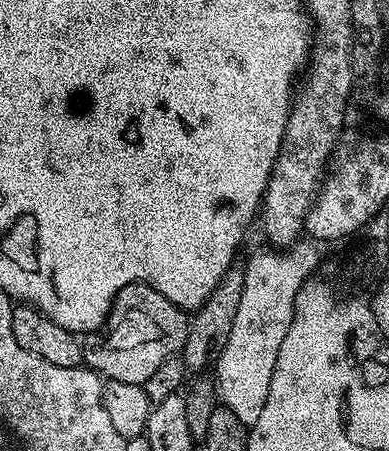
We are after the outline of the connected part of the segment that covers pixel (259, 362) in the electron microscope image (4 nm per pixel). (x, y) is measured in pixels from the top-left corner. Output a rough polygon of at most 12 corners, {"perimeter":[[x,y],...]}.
{"perimeter":[[312,241],[244,263],[243,300],[215,363],[245,426],[271,386]]}

